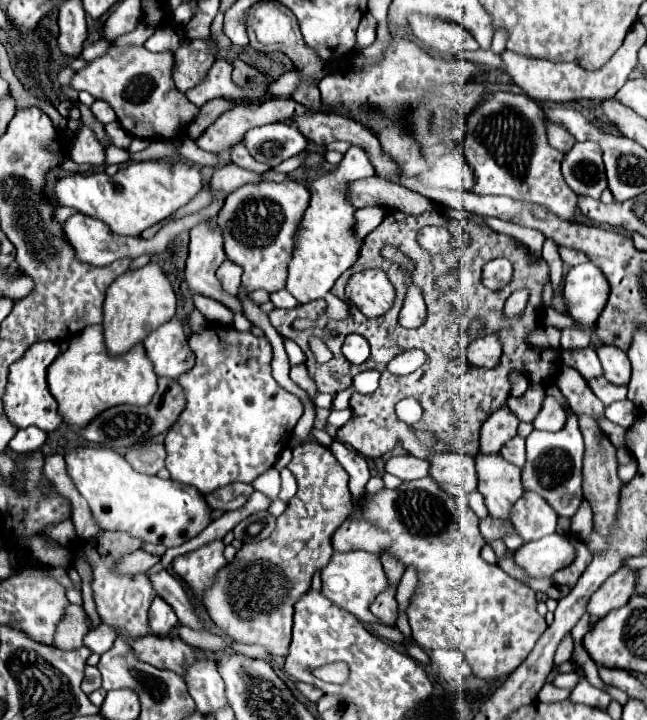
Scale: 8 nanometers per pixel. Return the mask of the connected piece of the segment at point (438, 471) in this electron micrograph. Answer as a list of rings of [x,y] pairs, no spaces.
[[[432,452],[428,456],[432,480],[450,496],[466,496],[476,490],[478,476],[474,458],[456,452]]]

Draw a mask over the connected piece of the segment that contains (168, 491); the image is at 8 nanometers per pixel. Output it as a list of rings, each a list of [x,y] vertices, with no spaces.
[[[78,448],[66,454],[68,474],[88,500],[94,520],[102,530],[122,530],[142,542],[180,546],[200,534],[212,522],[212,508],[192,486],[136,472],[122,454],[112,448]]]

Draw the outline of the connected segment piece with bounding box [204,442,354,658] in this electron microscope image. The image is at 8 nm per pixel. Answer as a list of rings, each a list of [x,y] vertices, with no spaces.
[[[304,442],[294,448],[294,458],[290,460],[288,468],[298,480],[298,492],[288,502],[288,508],[284,510],[284,514],[278,516],[276,530],[260,542],[244,544],[238,550],[234,562],[230,562],[218,572],[220,576],[216,578],[216,584],[204,594],[204,604],[208,612],[212,614],[212,620],[218,628],[222,628],[232,640],[266,646],[272,652],[272,656],[278,656],[278,658],[288,654],[288,646],[292,640],[294,602],[306,590],[310,590],[312,574],[316,570],[322,570],[328,564],[334,552],[332,534],[348,518],[348,514],[352,514],[352,508],[354,508],[352,496],[348,490],[348,472],[340,466],[340,462],[334,458],[330,448],[318,442]]]

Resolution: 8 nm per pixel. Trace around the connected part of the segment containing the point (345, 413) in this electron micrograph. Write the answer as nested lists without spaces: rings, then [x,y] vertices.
[[[344,408],[344,410],[332,410],[328,422],[340,428],[340,426],[344,426],[350,418],[352,418],[352,410],[350,410],[350,408]]]

